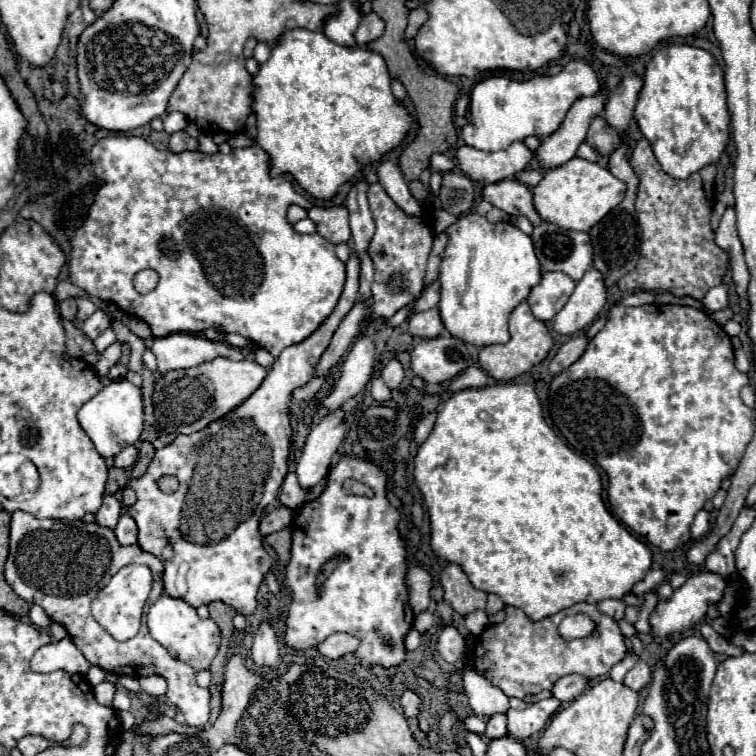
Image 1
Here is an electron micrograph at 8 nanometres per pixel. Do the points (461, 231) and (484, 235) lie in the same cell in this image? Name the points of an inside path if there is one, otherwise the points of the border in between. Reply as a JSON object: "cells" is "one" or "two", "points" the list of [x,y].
{"cells":"one","points":[[473,235]]}

